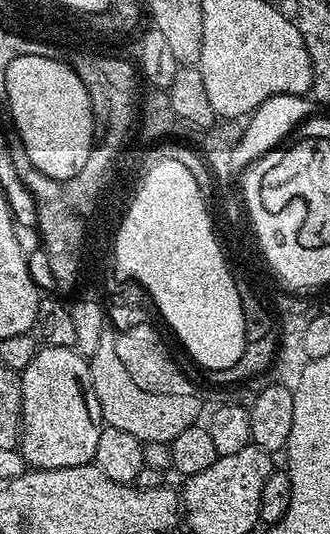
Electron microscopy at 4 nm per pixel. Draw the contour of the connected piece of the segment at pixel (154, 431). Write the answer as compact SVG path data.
M113 331L100 334L100 346L89 356L90 385L94 388L96 402L102 411L102 419L116 430L125 430L132 438L143 442L164 442L169 444L176 434L188 430L188 426L199 423L198 415L202 412L202 404L195 394L152 394L136 382L132 382L132 374L124 370L124 362L120 362L116 354L116 335Z

